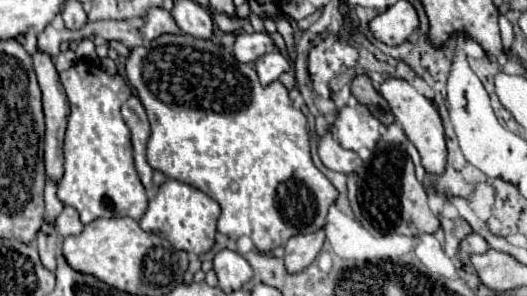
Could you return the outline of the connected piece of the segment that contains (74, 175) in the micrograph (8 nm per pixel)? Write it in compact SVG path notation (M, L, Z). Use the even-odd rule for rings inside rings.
M84 60L76 62L70 70L60 72L60 82L66 90L70 110L72 110L68 116L68 128L66 128L66 140L64 140L64 174L58 180L60 202L66 206L74 206L80 214L82 224L88 224L96 218L118 218L116 214L140 220L142 214L146 212L148 198L138 178L138 172L134 168L130 130L120 114L120 106L132 94L130 86L124 82L124 78L108 76L98 64L84 62Z

